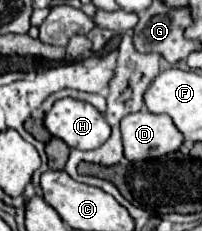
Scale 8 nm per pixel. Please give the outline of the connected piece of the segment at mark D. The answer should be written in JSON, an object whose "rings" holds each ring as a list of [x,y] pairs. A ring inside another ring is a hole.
{"rings":[[[148,110],[128,114],[120,122],[124,156],[130,162],[160,158],[176,152],[184,142],[184,136],[176,130],[168,116],[156,116]]]}

